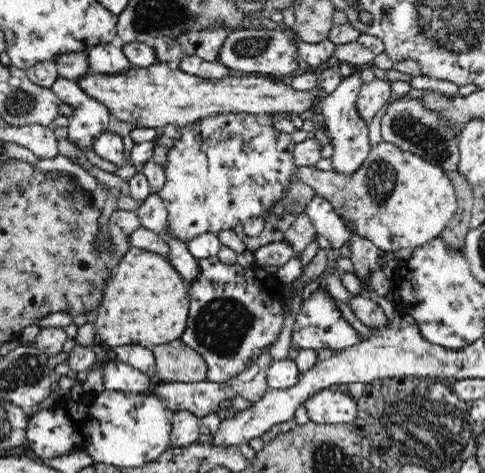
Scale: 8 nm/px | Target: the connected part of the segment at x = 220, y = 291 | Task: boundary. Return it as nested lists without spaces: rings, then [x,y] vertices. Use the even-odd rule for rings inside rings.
[[[217,255],[198,260],[198,276],[188,280],[190,306],[186,328],[181,340],[198,352],[206,361],[206,378],[212,382],[226,382],[240,374],[259,354],[262,354],[278,340],[284,326],[287,287],[276,274],[269,274],[265,266],[242,266],[223,263]]]

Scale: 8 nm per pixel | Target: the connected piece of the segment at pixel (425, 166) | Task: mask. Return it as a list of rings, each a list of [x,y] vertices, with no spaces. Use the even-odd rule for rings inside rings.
[[[382,141],[370,148],[366,161],[353,174],[344,174],[331,169],[318,170],[314,166],[299,167],[296,176],[304,184],[311,186],[315,195],[326,199],[334,213],[345,226],[356,235],[372,242],[381,251],[394,251],[400,248],[418,248],[442,237],[448,222],[457,212],[457,195],[447,172],[422,157],[402,150],[395,144]]]

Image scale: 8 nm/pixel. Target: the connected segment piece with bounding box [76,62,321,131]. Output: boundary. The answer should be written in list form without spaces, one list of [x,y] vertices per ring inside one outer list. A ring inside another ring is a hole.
[[[156,62],[148,67],[131,67],[129,70],[120,73],[90,73],[80,78],[77,86],[86,96],[94,98],[100,105],[104,104],[108,112],[111,112],[116,119],[128,122],[134,127],[153,128],[162,130],[166,124],[173,124],[176,127],[186,127],[195,124],[197,121],[218,115],[219,113],[251,113],[251,114],[270,114],[271,116],[280,112],[283,116],[292,114],[302,114],[320,98],[319,89],[312,92],[299,92],[290,86],[284,86],[279,79],[265,77],[261,75],[248,74],[245,78],[230,77],[226,80],[205,80],[198,76],[184,73],[178,66],[168,63]]]

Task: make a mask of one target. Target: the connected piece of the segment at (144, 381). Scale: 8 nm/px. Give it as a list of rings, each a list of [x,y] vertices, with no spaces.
[[[111,360],[103,367],[102,381],[106,389],[122,392],[145,392],[152,389],[155,379],[141,370],[118,360]]]

